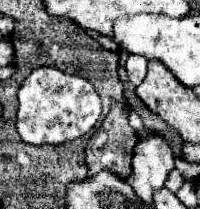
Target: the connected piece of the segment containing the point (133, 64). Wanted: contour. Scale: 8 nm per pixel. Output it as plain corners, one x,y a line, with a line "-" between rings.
129,55
127,58
125,69
128,74
128,79
135,86
141,84
147,73
148,61
139,55

